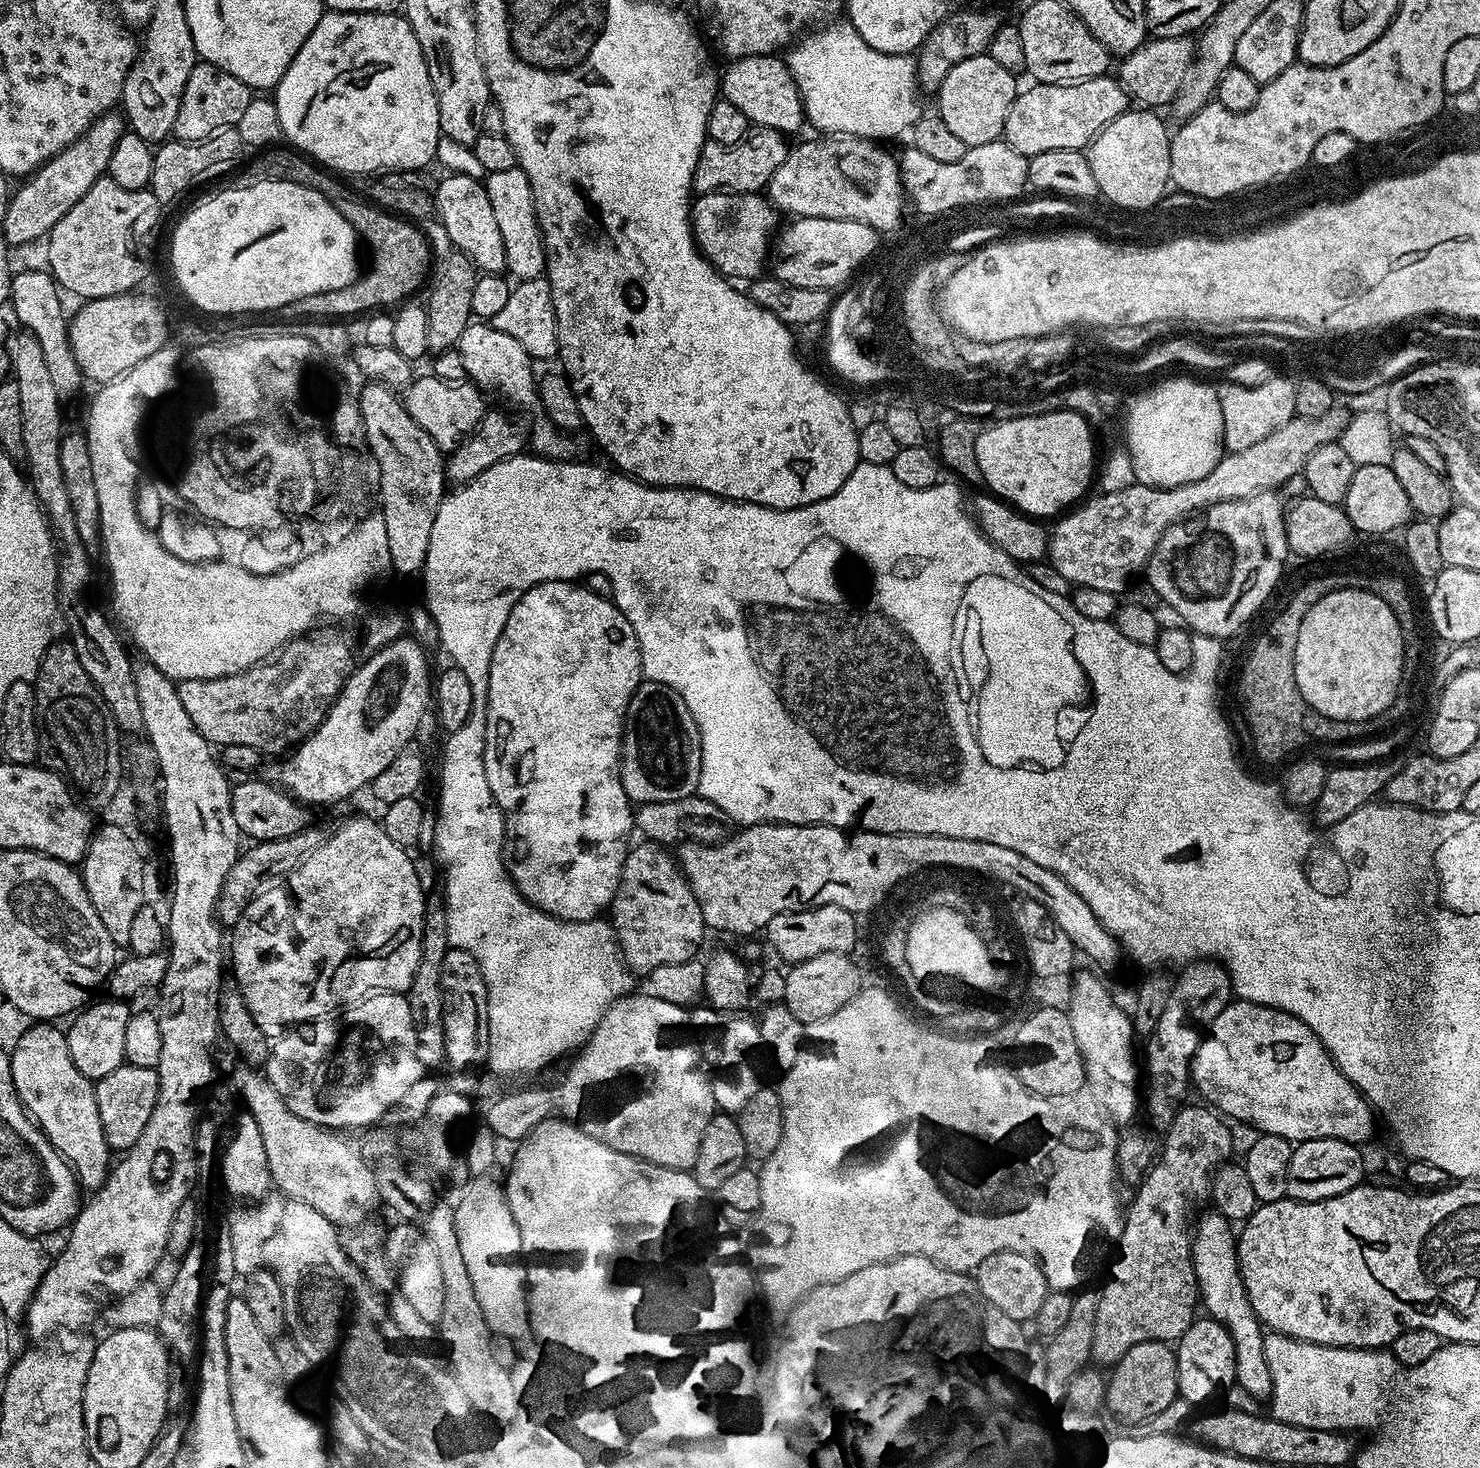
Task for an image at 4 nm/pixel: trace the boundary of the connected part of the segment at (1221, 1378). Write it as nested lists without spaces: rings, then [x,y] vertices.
[[[1197,1318],[1180,1335],[1174,1348],[1176,1354],[1176,1391],[1179,1399],[1193,1406],[1204,1404],[1219,1388],[1231,1385],[1234,1374],[1234,1342],[1219,1322],[1211,1318]]]

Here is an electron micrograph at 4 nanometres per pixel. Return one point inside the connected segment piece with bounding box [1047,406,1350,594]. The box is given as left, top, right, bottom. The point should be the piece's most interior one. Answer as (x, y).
(1101, 545)

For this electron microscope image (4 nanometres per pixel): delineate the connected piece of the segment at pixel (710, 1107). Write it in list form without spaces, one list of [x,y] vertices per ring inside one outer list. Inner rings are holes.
[[[629,994],[617,1000],[602,1017],[587,1044],[579,1051],[578,1057],[580,1056],[580,1058],[560,1082],[564,1095],[562,1098],[563,1115],[579,1124],[580,1129],[586,1134],[606,1142],[606,1146],[610,1146],[614,1150],[622,1150],[622,1154],[630,1154],[634,1158],[642,1158],[646,1162],[654,1162],[658,1166],[672,1168],[675,1172],[695,1169],[698,1150],[702,1146],[702,1138],[706,1134],[706,1126],[710,1126],[712,1117],[717,1115],[718,1109],[714,1102],[713,1077],[710,1072],[708,1076],[707,1070],[704,1069],[706,1064],[702,1059],[702,1049],[690,1035],[689,1024],[689,1013],[685,1009],[674,1006],[674,1002],[662,1002],[662,998],[650,998],[643,994]]]

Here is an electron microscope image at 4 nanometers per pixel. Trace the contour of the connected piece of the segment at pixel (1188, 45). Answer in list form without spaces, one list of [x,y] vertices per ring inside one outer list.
[[[1191,35],[1158,36],[1144,41],[1138,50],[1119,61],[1118,79],[1137,105],[1147,106],[1152,110],[1171,105],[1179,91],[1182,90],[1183,79],[1191,69],[1196,54],[1197,45]]]

